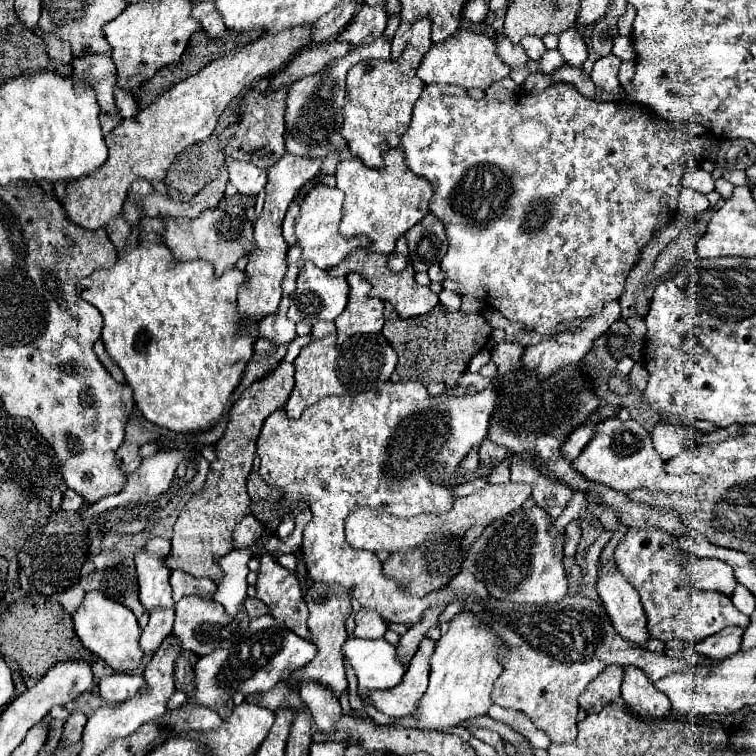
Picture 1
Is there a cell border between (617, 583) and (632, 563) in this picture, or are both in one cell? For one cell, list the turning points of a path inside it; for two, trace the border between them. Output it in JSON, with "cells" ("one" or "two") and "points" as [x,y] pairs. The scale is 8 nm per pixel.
{"cells":"two","points":[[614,565],[621,570],[623,576],[631,582],[639,593],[640,601],[647,617],[647,628],[650,637]]}

